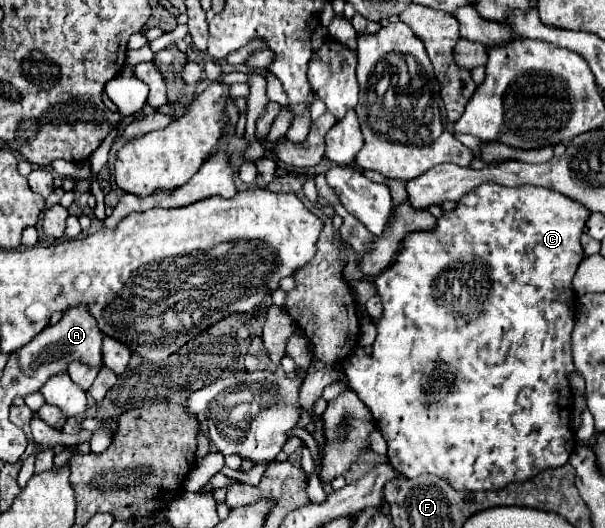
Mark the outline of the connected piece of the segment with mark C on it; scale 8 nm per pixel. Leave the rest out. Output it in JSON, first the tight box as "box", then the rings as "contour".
{"box":[343,183,589,491],"contour":[[[485,183],[477,191],[473,191],[473,195],[465,195],[465,199],[457,203],[455,211],[443,213],[443,217],[437,219],[437,231],[429,231],[429,235],[409,235],[393,267],[373,279],[385,307],[383,317],[377,323],[373,353],[365,355],[353,351],[349,359],[345,359],[343,369],[351,389],[357,391],[359,399],[369,407],[373,419],[377,421],[377,427],[389,445],[387,459],[401,475],[413,479],[417,475],[431,473],[447,479],[449,485],[457,491],[495,491],[511,481],[531,479],[533,475],[537,475],[537,471],[545,471],[545,467],[561,467],[569,461],[571,443],[575,437],[571,429],[573,395],[569,389],[569,373],[575,371],[571,355],[571,331],[575,325],[575,295],[571,279],[581,259],[585,257],[579,237],[583,233],[587,217],[589,211],[577,207],[573,199],[557,195],[557,191],[533,185],[503,187],[497,183]]]}

